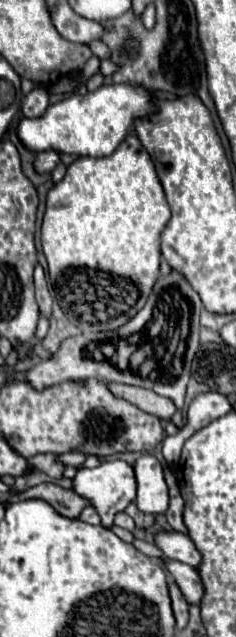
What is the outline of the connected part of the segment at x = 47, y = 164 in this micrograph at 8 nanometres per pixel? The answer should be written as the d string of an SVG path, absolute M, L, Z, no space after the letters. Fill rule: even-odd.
M47 150L36 154L34 161L35 170L38 173L49 173L60 163L59 153Z

